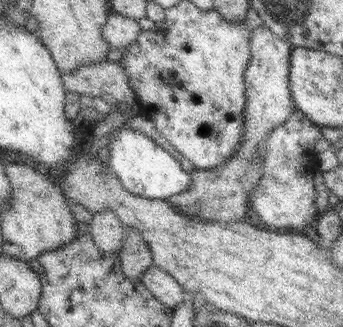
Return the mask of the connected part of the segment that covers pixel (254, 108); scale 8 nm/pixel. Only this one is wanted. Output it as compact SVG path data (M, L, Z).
M266 26L253 28L251 34L251 60L244 72L246 103L243 109L244 130L239 148L221 166L207 170L192 170L189 188L171 195L165 201L180 213L207 221L244 222L246 211L251 207L250 196L261 181L263 153L267 150L268 136L272 130L284 124L297 110L293 100L289 69L292 46L280 39Z

